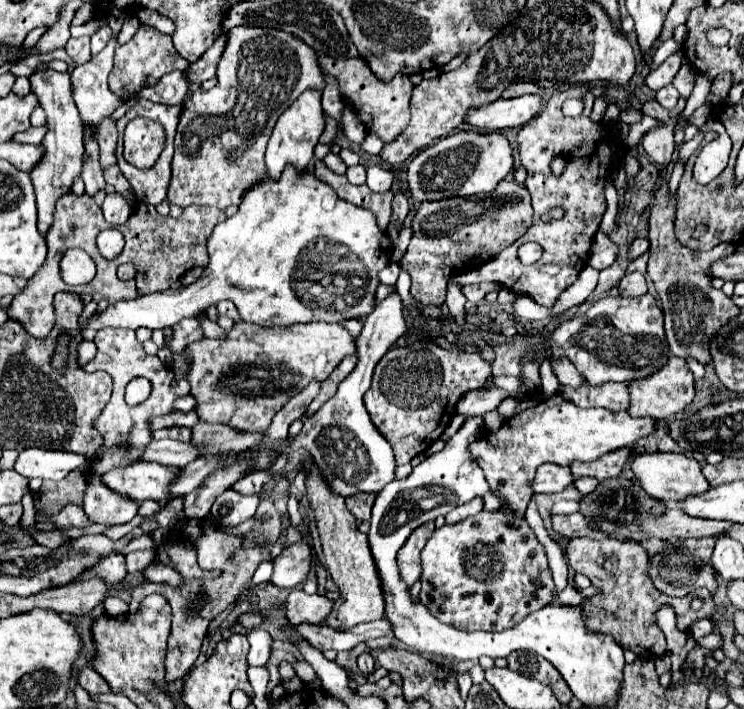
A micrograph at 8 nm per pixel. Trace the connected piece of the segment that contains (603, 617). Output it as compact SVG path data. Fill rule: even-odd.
M571 538L565 546L565 558L573 572L585 574L591 580L591 584L595 588L599 588L599 592L595 596L589 596L589 598L585 598L585 602L579 604L587 628L593 632L611 634L619 642L621 648L631 650L637 658L655 660L655 658L665 656L665 652L667 652L665 636L661 630L657 630L657 624L655 624L655 610L661 604L671 604L675 608L677 628L681 632L689 630L689 626L691 626L689 622L695 622L701 618L711 618L717 612L713 596L711 596L711 592L707 592L707 588L699 588L697 592L687 594L685 598L671 598L671 596L659 592L653 586L651 578L647 576L647 568L651 566L649 552L637 540L609 538L603 544L599 544L597 540L591 540L591 538ZM697 596L705 600L705 606L699 612L691 610L691 606L689 606L691 598L697 598Z

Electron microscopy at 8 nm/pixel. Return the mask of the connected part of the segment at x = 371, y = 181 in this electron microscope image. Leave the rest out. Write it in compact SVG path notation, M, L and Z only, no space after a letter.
M369 166L367 168L367 186L375 192L387 192L391 190L393 174L389 170L383 170L381 166Z

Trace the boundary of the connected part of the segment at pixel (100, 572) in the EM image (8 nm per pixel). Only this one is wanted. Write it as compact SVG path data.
M113 552L111 556L107 556L107 560L105 560L103 566L93 568L93 572L87 572L87 576L81 576L81 578L91 578L91 576L103 576L105 580L111 580L111 582L123 580L123 578L127 576L127 570L125 570L125 556Z

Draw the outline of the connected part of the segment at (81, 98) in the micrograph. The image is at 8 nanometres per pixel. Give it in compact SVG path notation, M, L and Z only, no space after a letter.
M109 16L109 26L115 30L115 36L111 40L111 44L107 44L107 48L103 50L103 54L91 58L87 64L81 64L77 66L73 72L71 72L71 86L73 86L73 100L79 108L79 114L81 114L81 120L85 126L91 126L91 124L97 124L97 120L103 120L105 116L113 114L125 100L117 94L113 94L107 86L107 76L113 68L113 52L115 52L115 46L117 46L117 34L121 30L121 24L123 24L123 18L121 16Z

